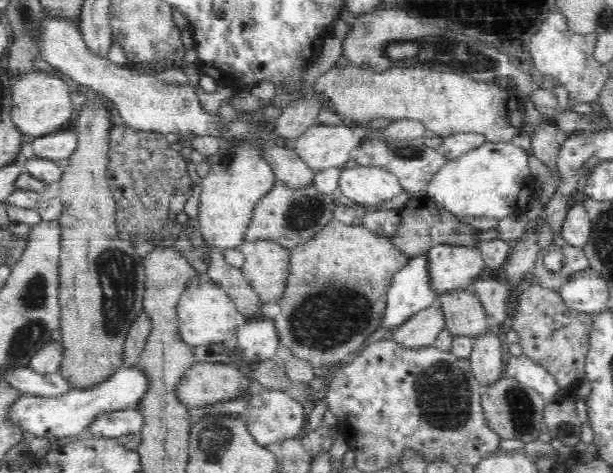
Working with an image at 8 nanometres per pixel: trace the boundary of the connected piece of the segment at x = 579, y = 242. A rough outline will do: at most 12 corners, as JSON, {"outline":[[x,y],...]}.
{"outline":[[582,201],[569,207],[561,224],[568,245],[582,249],[591,222]]}

